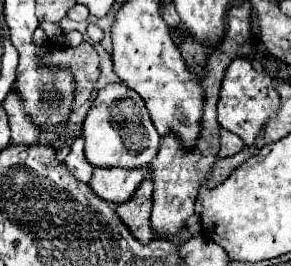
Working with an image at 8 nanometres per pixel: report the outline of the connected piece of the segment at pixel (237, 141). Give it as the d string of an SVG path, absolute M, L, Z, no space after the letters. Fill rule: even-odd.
M220 130L220 158L226 158L226 156L234 156L238 152L244 150L244 142L242 138L238 138L236 134L228 132L228 130Z

